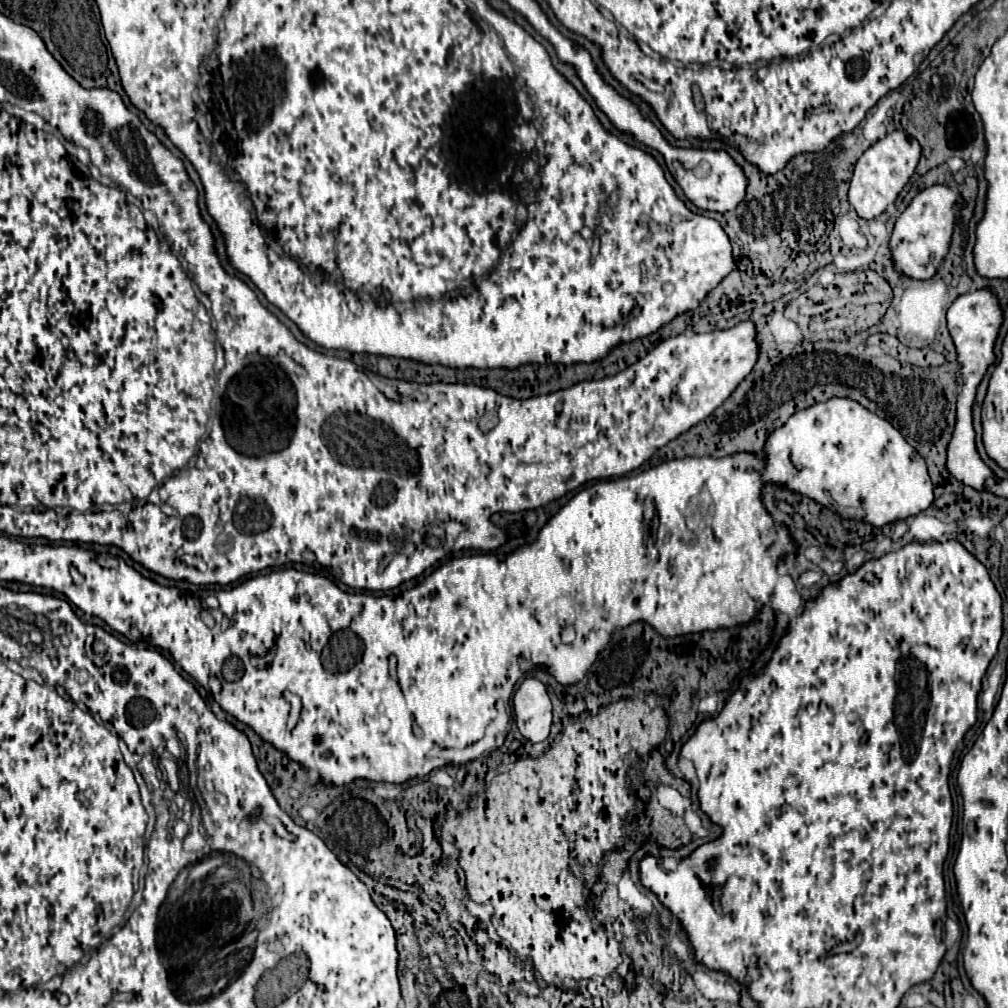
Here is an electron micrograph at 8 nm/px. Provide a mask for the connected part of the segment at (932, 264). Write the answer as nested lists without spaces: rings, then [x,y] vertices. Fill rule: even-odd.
[[[934,184],[922,190],[918,196],[914,196],[910,206],[900,214],[890,238],[890,248],[896,268],[900,268],[906,276],[926,280],[938,272],[952,244],[956,228],[954,204],[958,200],[962,200],[962,196],[956,190],[952,190],[946,184]]]

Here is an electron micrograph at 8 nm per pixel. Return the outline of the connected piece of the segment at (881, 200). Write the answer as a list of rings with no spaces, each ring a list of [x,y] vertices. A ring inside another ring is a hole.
[[[894,130],[886,134],[882,140],[872,144],[856,162],[854,176],[848,190],[848,200],[854,206],[856,214],[864,220],[874,220],[880,216],[902,192],[906,182],[916,170],[916,164],[920,160],[922,148],[916,138],[908,136],[904,130]]]

